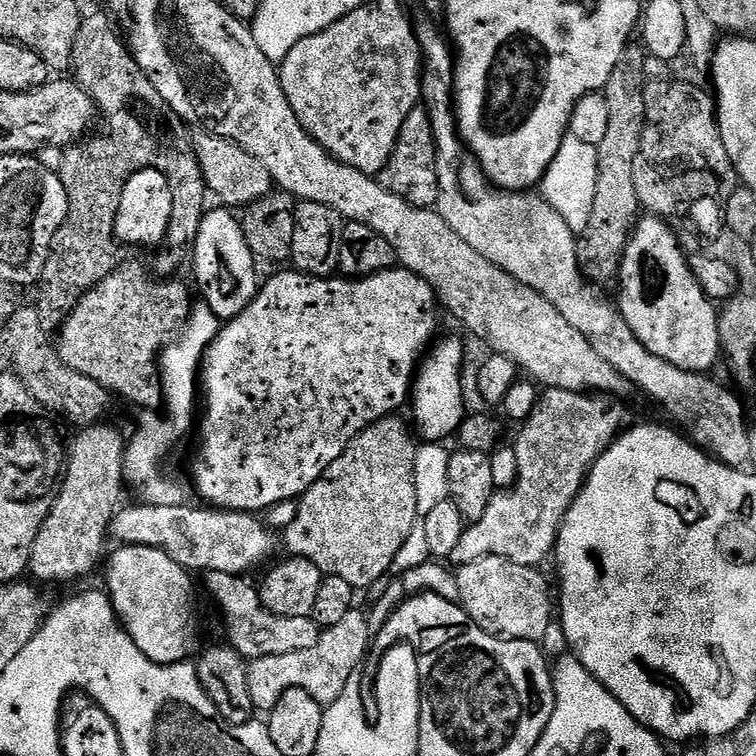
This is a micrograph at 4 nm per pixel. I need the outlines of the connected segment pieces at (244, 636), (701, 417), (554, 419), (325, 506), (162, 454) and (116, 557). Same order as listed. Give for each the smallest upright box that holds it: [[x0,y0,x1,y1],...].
[[202,572,322,662],[415,19,753,468],[451,388,625,568],[282,414,420,590],[124,302,222,506],[106,544,196,664]]

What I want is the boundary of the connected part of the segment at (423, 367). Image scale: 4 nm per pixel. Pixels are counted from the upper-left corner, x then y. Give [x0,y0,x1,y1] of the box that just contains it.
[410,339,466,442]

